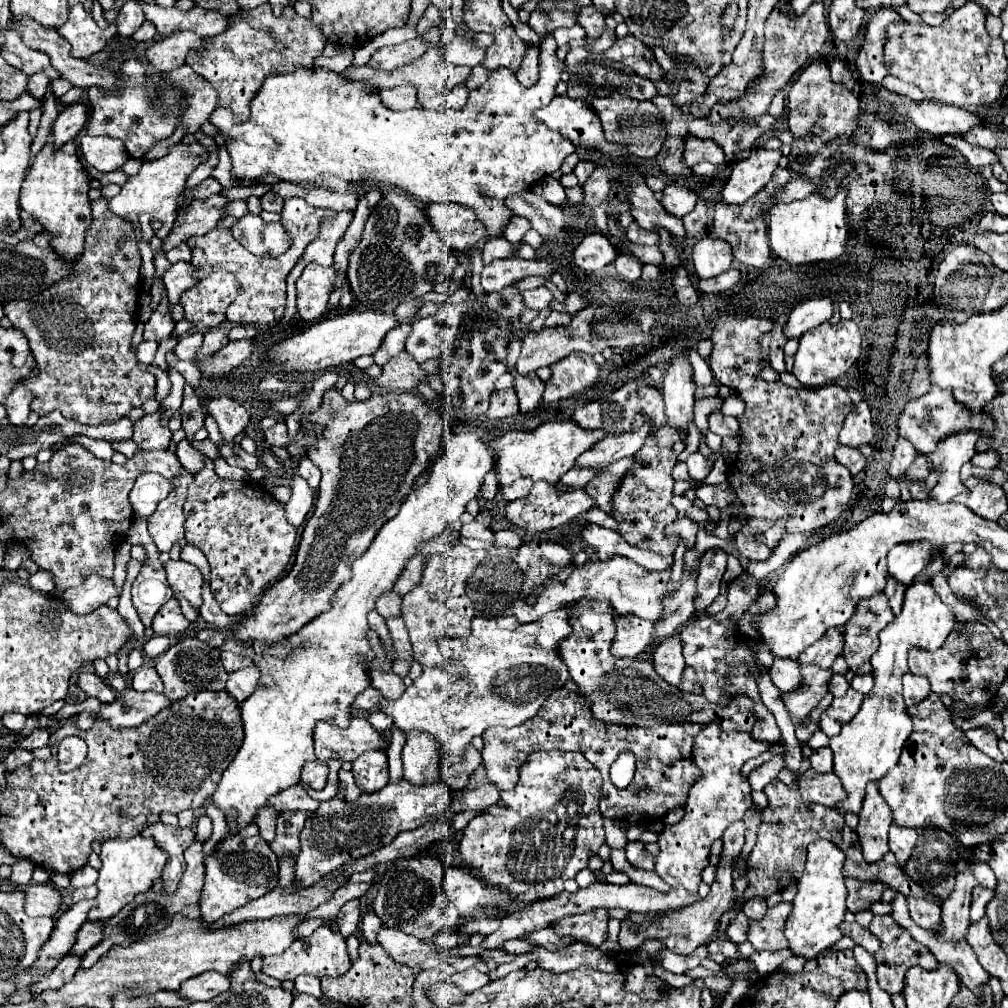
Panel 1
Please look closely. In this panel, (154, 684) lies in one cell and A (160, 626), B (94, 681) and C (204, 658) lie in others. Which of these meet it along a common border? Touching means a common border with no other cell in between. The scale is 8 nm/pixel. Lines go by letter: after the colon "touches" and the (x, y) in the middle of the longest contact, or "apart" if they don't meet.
A: apart
B: apart
C: touches (158, 676)

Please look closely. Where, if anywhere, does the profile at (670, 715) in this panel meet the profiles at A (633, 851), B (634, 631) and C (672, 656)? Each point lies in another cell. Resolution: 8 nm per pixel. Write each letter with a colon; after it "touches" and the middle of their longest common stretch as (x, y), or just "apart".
A: apart
B: touches (613, 643)
C: touches (659, 674)

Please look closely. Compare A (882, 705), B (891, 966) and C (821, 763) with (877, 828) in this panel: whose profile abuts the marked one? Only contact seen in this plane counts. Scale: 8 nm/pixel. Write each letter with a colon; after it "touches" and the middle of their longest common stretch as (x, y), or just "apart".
A: touches (864, 795)
B: apart
C: apart

